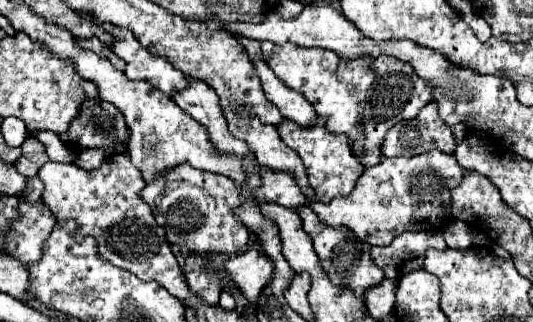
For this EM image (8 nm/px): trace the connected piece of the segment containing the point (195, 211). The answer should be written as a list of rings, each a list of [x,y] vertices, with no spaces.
[[[177,166],[169,174],[161,174],[157,182],[141,190],[141,198],[151,206],[159,226],[167,230],[169,244],[179,246],[189,254],[235,254],[249,242],[249,230],[233,218],[233,206],[241,202],[241,192],[235,182],[221,174],[195,170],[193,166]]]

